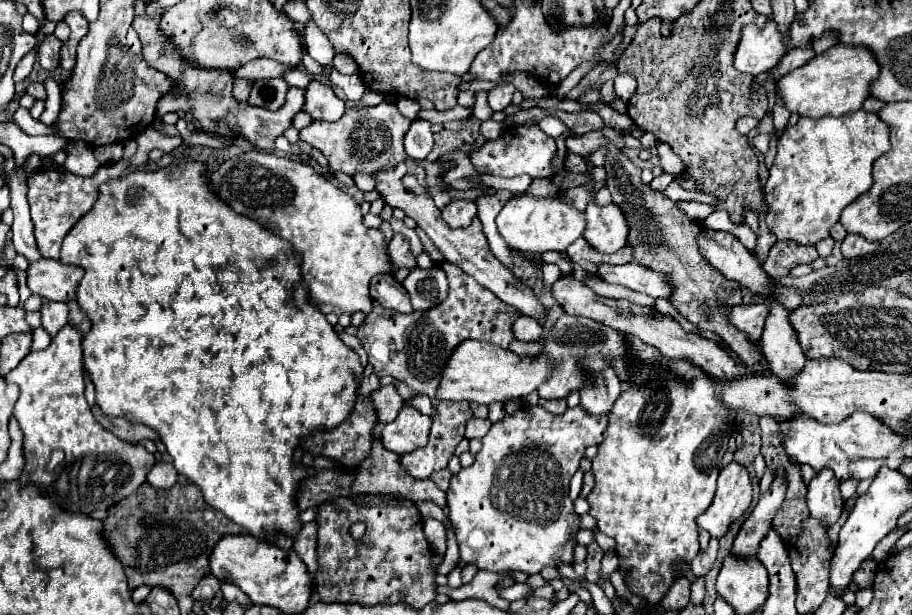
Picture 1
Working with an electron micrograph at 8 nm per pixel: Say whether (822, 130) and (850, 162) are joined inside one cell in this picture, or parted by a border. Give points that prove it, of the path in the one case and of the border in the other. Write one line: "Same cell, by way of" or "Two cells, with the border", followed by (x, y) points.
Same cell, by way of (838, 144)

